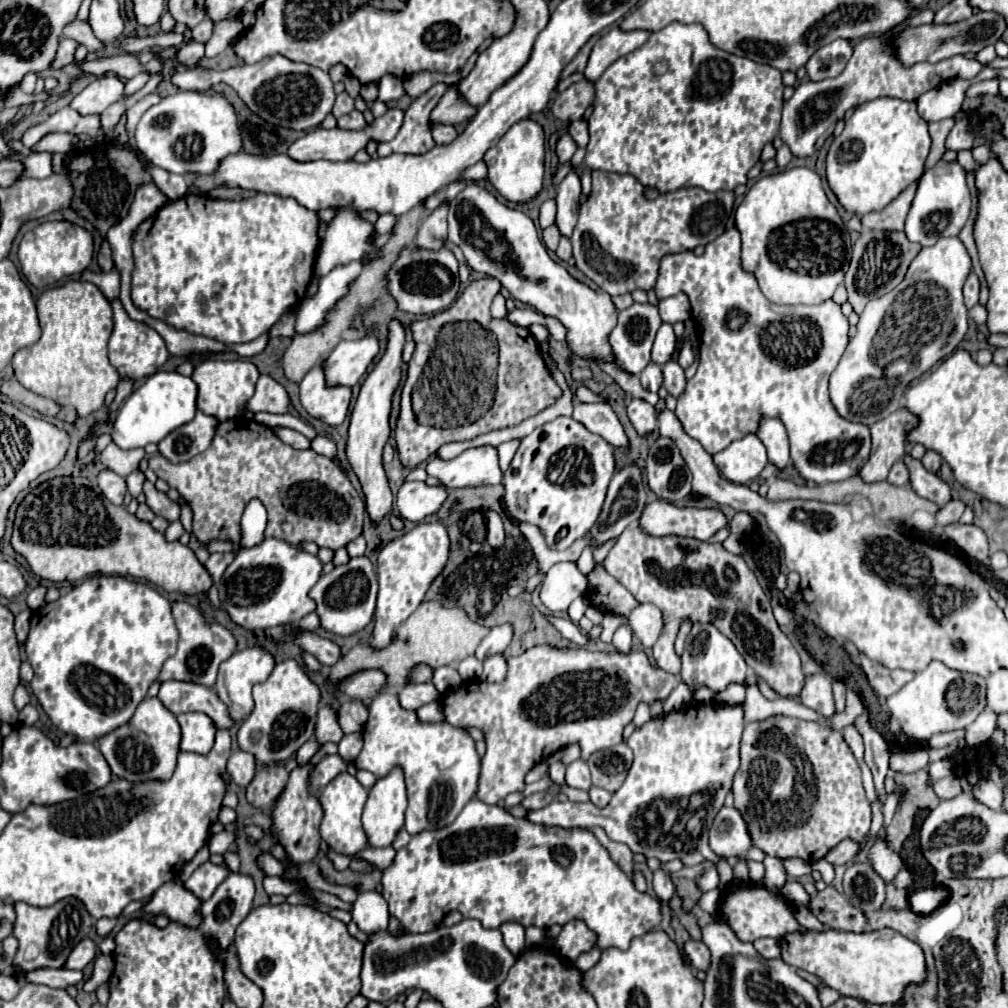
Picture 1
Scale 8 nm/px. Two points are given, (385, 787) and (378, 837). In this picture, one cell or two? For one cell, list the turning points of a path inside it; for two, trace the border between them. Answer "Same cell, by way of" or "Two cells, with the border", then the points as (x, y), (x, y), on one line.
Same cell, by way of (387, 812)

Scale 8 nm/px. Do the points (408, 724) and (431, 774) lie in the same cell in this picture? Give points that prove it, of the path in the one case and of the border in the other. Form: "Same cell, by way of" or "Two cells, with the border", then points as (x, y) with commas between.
Same cell, by way of (423, 752), (426, 768)

